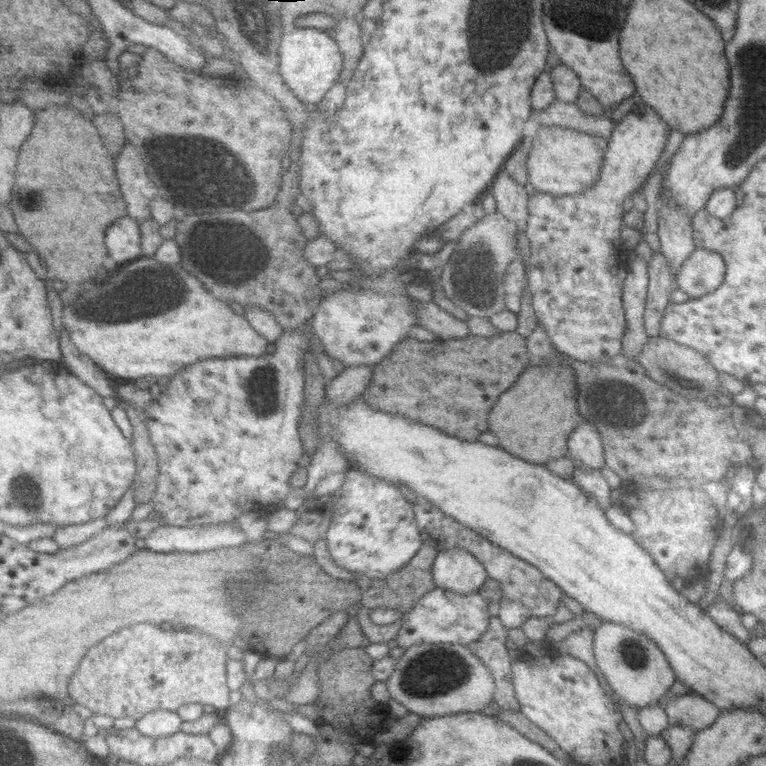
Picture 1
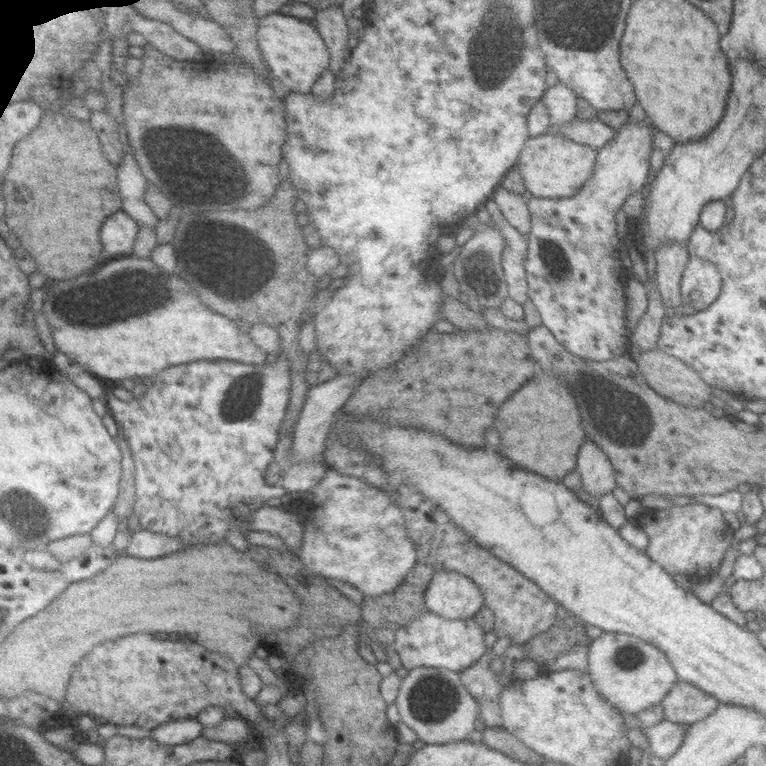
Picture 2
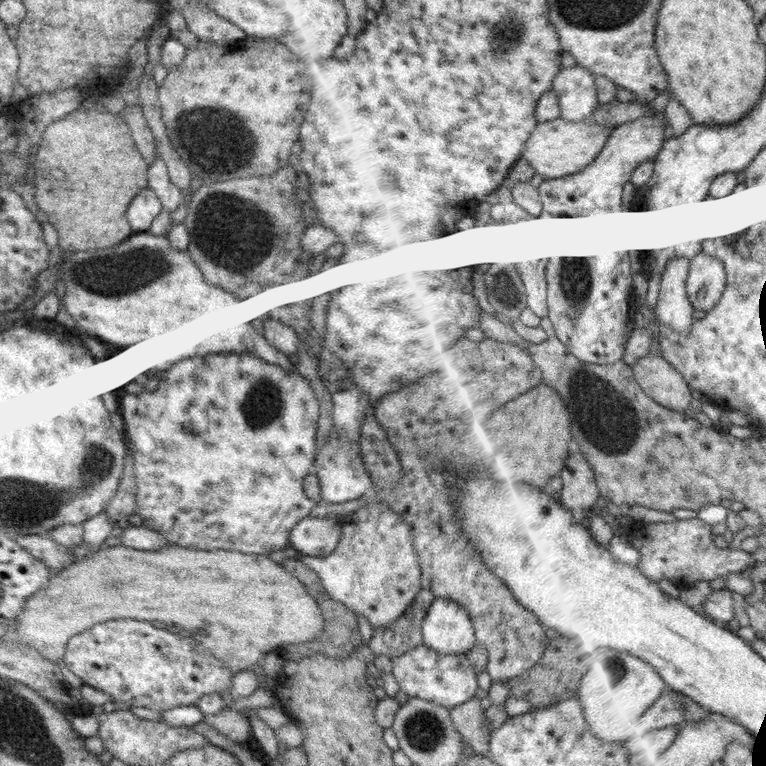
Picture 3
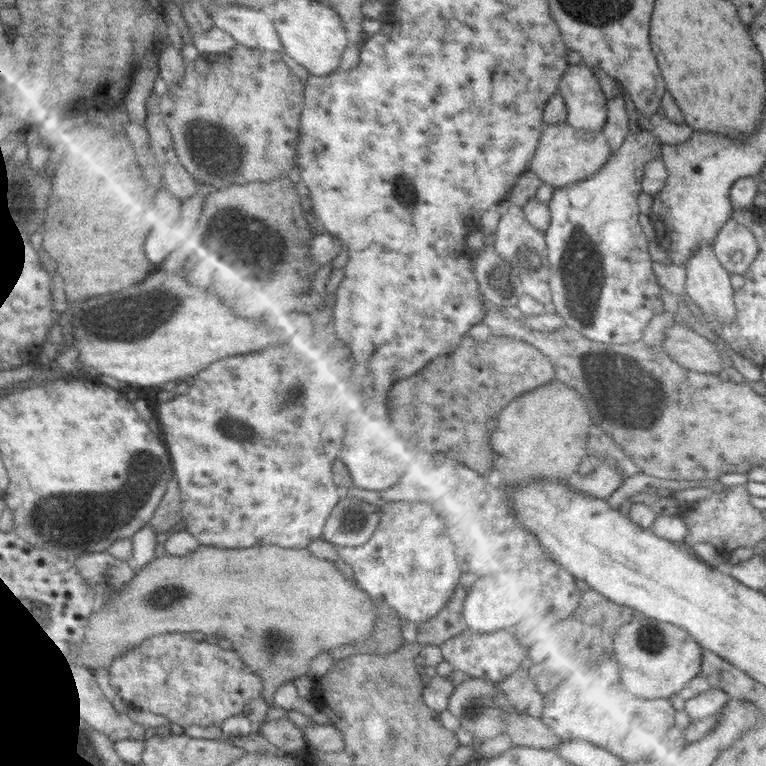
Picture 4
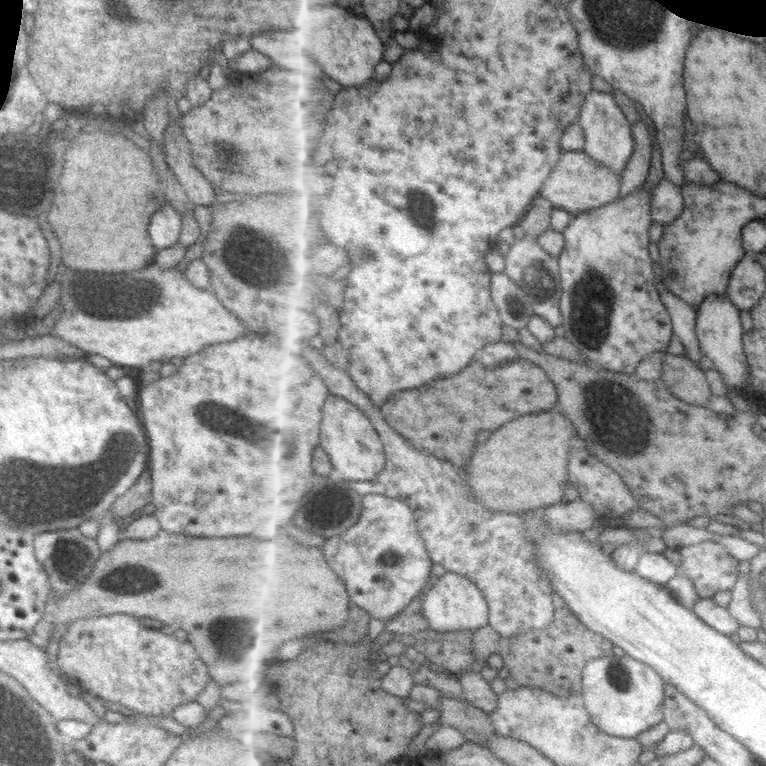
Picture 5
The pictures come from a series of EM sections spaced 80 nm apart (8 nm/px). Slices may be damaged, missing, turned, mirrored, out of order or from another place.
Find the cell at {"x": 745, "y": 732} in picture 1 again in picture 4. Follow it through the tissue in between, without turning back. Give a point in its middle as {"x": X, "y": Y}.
{"x": 693, "y": 760}

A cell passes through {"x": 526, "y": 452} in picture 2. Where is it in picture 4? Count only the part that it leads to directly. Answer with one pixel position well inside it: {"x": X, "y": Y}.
{"x": 543, "y": 435}

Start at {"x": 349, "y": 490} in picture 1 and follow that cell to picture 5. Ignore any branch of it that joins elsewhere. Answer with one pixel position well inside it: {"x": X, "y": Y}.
{"x": 384, "y": 560}

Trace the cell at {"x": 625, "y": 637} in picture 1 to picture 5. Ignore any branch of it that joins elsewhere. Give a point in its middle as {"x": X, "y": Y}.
{"x": 623, "y": 697}

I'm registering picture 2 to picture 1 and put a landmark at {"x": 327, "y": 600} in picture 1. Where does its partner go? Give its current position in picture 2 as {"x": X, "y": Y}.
{"x": 326, "y": 607}

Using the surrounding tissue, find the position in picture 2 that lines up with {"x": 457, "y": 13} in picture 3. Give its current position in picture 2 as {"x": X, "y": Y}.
{"x": 446, "y": 31}

